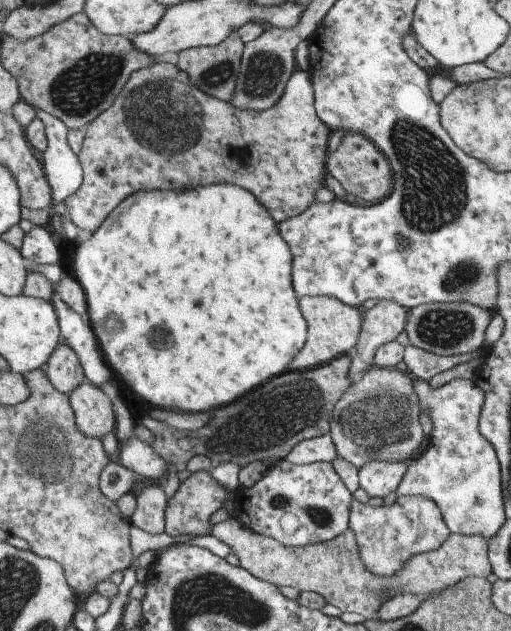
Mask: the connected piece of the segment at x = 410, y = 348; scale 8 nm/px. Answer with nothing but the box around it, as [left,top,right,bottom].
[402,344,483,383]

